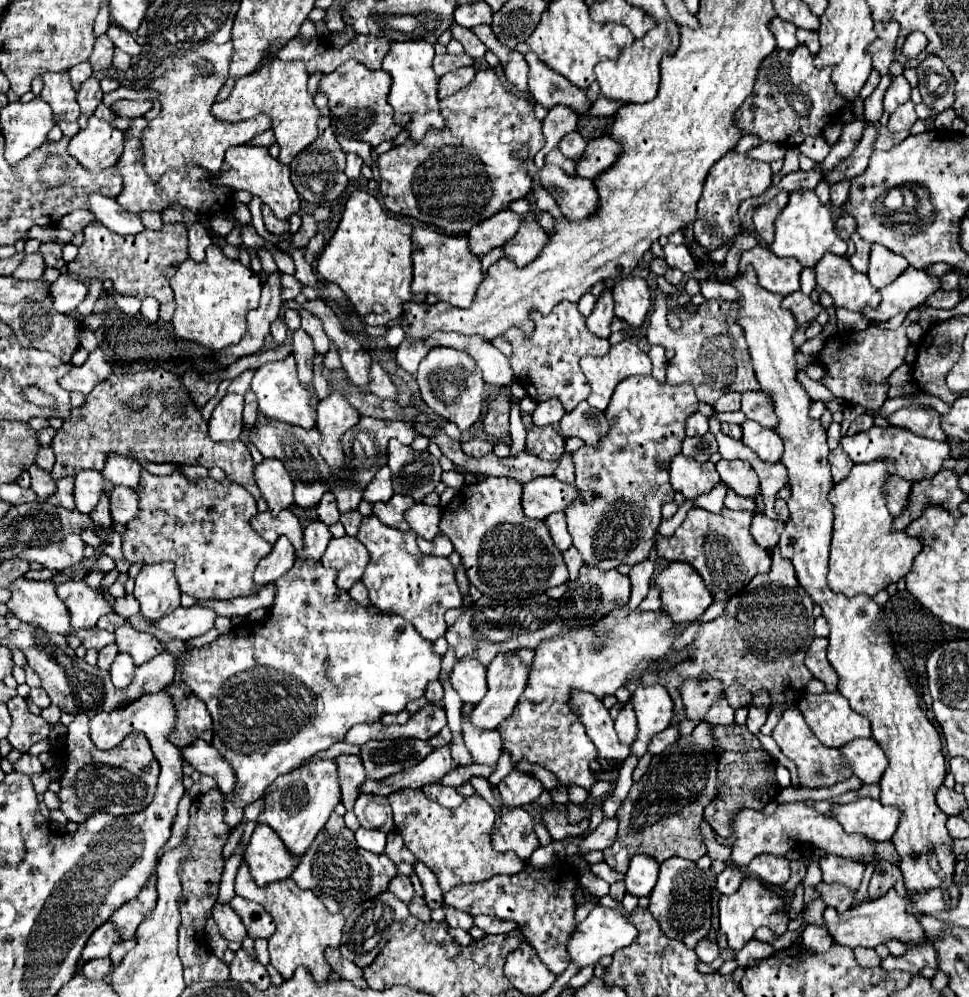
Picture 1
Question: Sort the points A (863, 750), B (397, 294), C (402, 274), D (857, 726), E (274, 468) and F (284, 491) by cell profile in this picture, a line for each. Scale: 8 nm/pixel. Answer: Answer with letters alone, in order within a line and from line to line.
A
B C
D
E F

